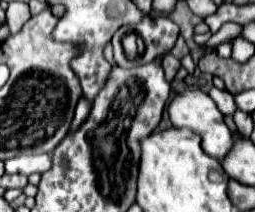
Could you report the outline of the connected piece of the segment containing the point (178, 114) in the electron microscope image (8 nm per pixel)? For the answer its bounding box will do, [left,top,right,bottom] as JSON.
[169,90,233,162]

